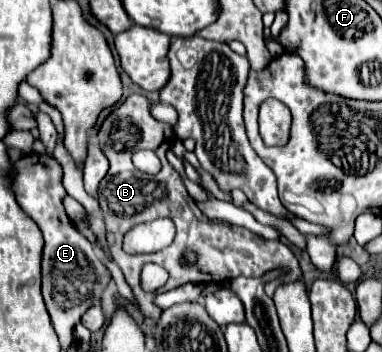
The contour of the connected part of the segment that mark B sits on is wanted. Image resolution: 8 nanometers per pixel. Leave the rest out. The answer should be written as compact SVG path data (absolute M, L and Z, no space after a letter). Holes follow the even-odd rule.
M130 95L126 97L126 101L114 109L104 123L98 129L98 143L100 149L104 151L104 155L110 161L110 169L108 175L104 177L100 191L98 191L98 199L100 199L100 207L102 207L102 217L106 223L106 241L108 241L108 249L112 253L112 259L118 263L118 267L122 269L128 285L132 287L140 311L150 317L150 319L160 319L160 307L154 303L156 293L146 293L140 287L140 271L144 263L156 263L162 265L168 273L170 279L168 283L158 289L158 291L170 291L176 289L180 285L186 283L224 283L226 279L244 275L244 277L262 277L266 271L270 271L272 267L288 267L287 275L283 275L276 281L266 285L266 295L274 295L276 287L281 282L289 283L299 281L303 278L302 269L298 259L294 257L294 253L282 245L280 241L268 241L258 237L256 233L244 229L244 227L236 227L232 223L220 221L220 219L208 219L194 203L194 199L188 195L182 177L178 175L178 171L168 163L166 159L166 149L170 149L170 145L166 145L166 141L172 139L172 129L166 123L156 121L150 115L148 109L148 99L142 95ZM140 149L154 149L162 161L162 169L156 175L148 175L148 173L140 173L134 163L132 163L132 155ZM158 217L168 217L176 223L176 239L172 241L172 245L168 245L166 249L158 251L158 253L150 253L150 255L128 255L122 251L122 237L128 229L132 229L138 223L150 223L156 221ZM186 249L194 249L198 253L198 261L190 267L184 267L180 263L180 257Z

